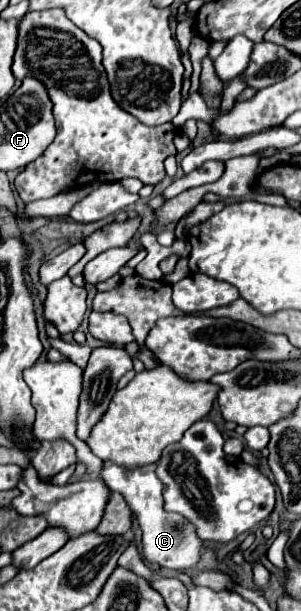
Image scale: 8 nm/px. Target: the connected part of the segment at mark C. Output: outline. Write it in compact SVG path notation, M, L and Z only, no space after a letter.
M104 462L102 478L106 486L112 492L120 492L136 516L140 530L142 530L142 556L150 564L158 564L160 568L170 568L170 570L188 570L194 568L200 562L200 552L202 552L202 538L196 534L196 526L188 522L182 514L176 512L166 512L164 510L164 484L156 476L154 466L144 466L142 470L122 470L120 466L110 466Z

